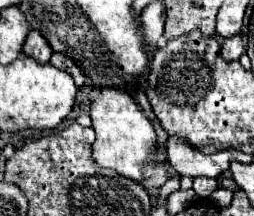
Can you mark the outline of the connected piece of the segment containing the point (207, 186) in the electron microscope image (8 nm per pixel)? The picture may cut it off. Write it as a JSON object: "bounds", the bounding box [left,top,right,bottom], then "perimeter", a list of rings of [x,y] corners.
{"bounds":[193,177,219,198],"perimeter":[[[197,177],[193,181],[193,189],[198,197],[207,198],[218,189],[219,185],[216,179],[207,177]]]}

